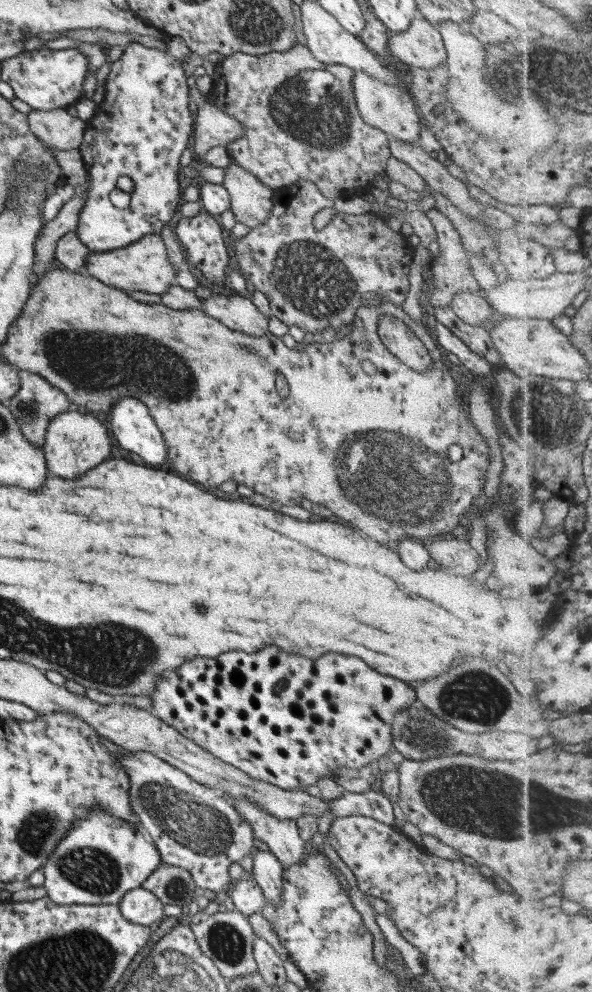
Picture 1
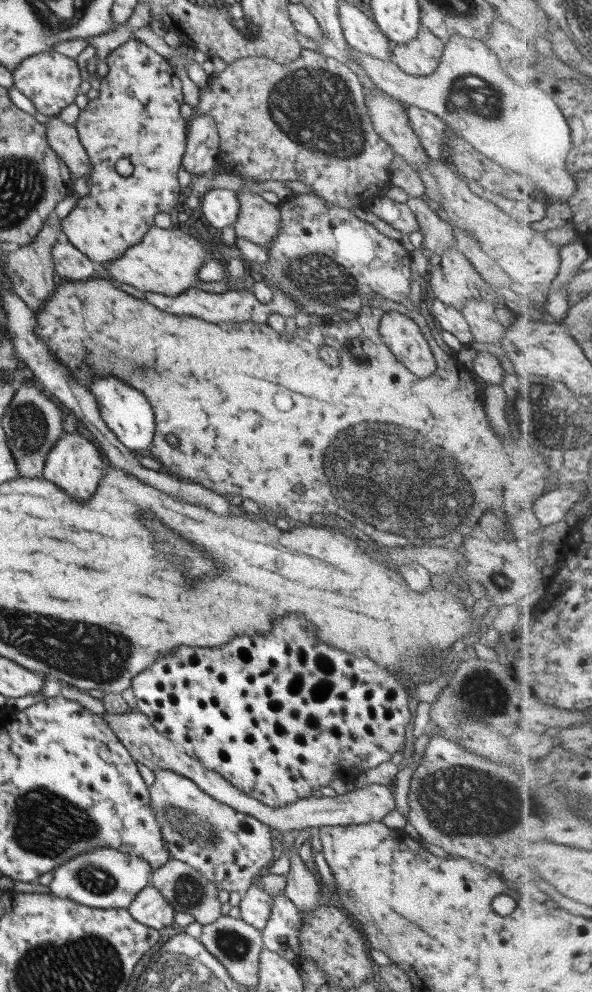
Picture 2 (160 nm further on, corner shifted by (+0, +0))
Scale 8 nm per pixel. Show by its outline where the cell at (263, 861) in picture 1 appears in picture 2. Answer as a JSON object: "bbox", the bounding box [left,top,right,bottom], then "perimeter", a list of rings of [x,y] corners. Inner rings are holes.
{"bbox":[260,897,302,963],"perimeter":[[[272,897],[269,919],[260,931],[263,946],[290,963],[300,960],[302,953],[299,938],[302,922],[297,912],[297,908],[287,897]]]}

